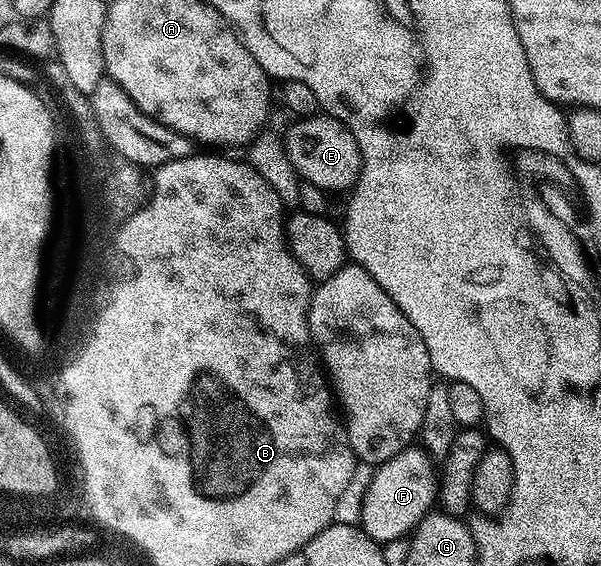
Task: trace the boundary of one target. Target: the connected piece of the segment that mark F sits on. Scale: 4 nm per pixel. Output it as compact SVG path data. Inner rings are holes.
M409 445L402 448L394 457L390 457L390 461L379 464L373 470L370 489L366 489L366 497L362 501L358 526L375 543L387 545L395 539L411 536L437 503L437 466L422 446Z

